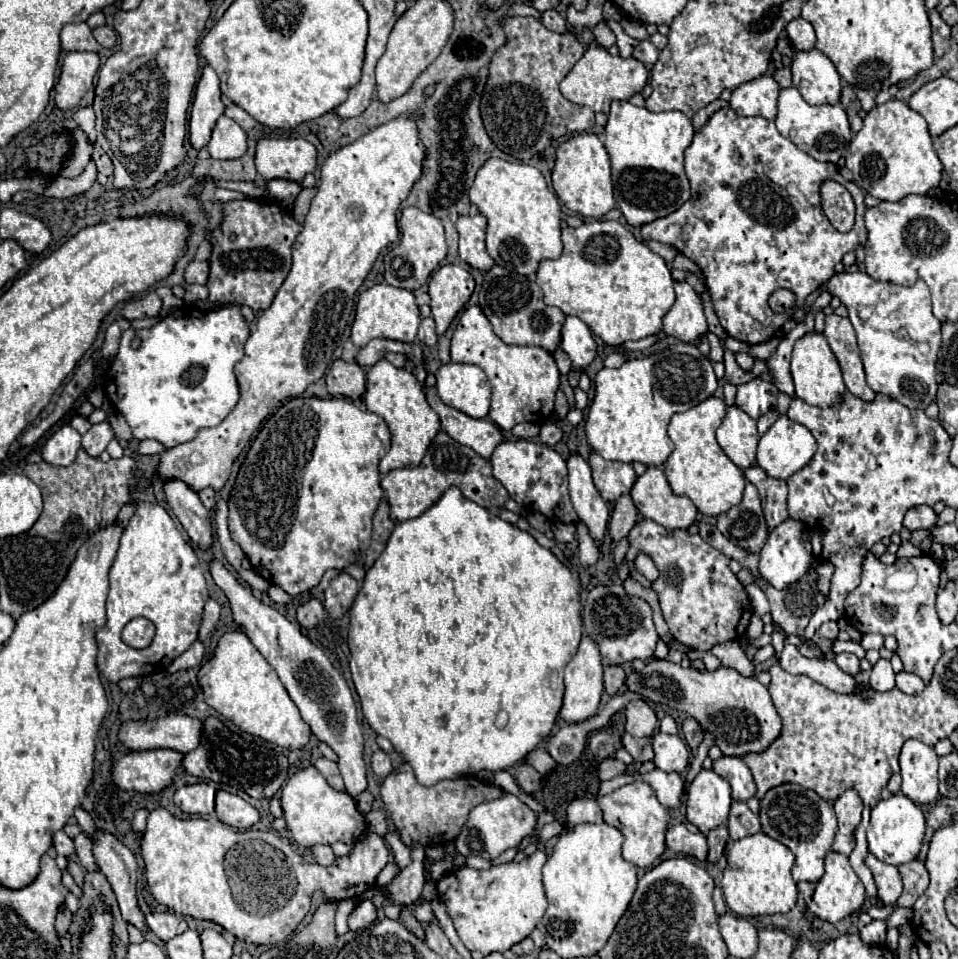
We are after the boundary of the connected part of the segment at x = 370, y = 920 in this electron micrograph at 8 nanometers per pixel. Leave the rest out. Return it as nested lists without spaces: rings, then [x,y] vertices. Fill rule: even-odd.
[[[362,900],[348,916],[348,926],[350,926],[350,930],[362,930],[362,928],[368,928],[370,924],[374,924],[374,920],[376,920],[374,904],[370,900]]]

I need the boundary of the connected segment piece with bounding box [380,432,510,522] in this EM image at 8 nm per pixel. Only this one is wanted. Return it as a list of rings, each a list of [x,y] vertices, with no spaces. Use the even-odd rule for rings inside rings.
[[[446,432],[436,434],[436,438],[432,440],[432,444],[418,468],[392,470],[380,478],[380,486],[386,492],[386,498],[390,504],[390,518],[394,522],[418,518],[450,486],[456,486],[468,500],[474,500],[478,506],[482,506],[486,510],[502,508],[504,502],[510,498],[506,488],[502,484],[498,484],[498,480],[492,478],[490,462],[484,460],[482,456],[478,456],[472,448],[462,446],[456,440],[452,440]]]

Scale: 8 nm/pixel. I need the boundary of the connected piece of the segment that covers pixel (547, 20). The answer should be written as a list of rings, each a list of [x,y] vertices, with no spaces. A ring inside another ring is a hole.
[[[546,10],[542,12],[542,24],[552,30],[552,32],[558,32],[558,34],[564,34],[566,32],[566,18],[558,12],[558,10]]]

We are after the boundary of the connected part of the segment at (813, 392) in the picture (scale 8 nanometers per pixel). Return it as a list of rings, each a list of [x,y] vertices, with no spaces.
[[[818,332],[806,334],[802,336],[796,344],[794,344],[794,352],[792,352],[792,364],[790,364],[790,372],[794,378],[794,388],[796,388],[796,396],[812,406],[834,406],[840,404],[846,386],[842,382],[842,372],[838,366],[836,356],[832,354],[826,338]]]

